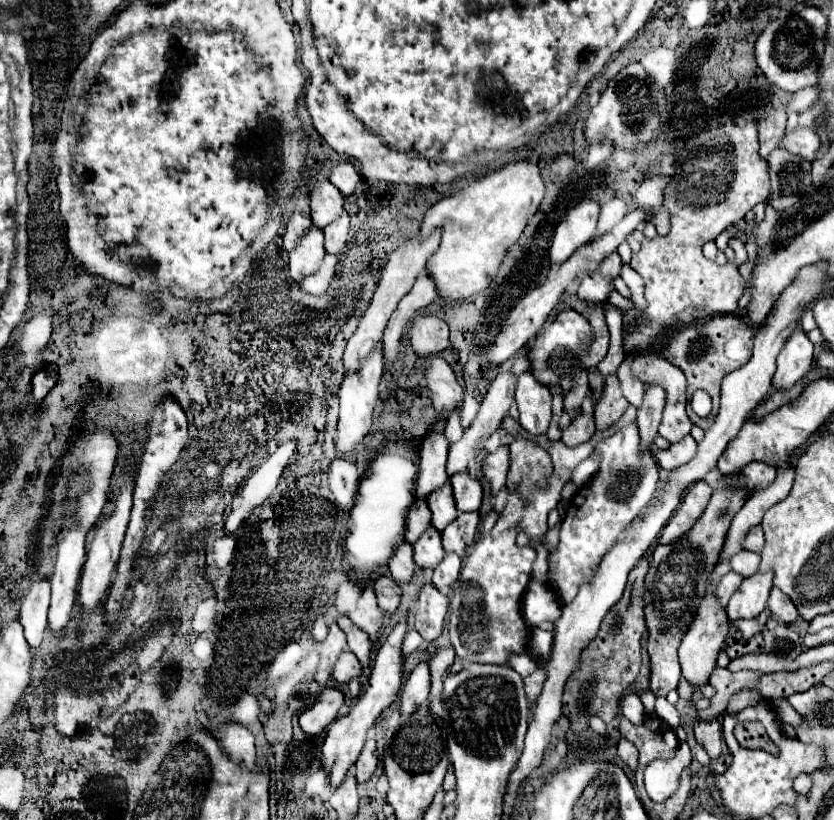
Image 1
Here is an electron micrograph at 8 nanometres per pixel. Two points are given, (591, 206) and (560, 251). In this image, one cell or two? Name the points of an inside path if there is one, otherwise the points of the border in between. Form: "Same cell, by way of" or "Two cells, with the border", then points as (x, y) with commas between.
Same cell, by way of (575, 228)

